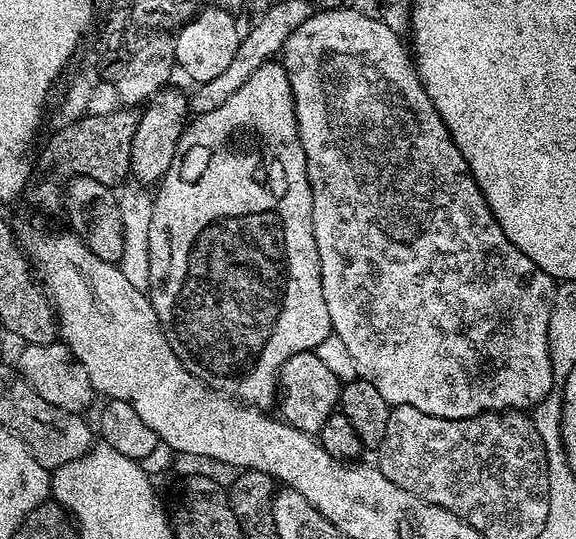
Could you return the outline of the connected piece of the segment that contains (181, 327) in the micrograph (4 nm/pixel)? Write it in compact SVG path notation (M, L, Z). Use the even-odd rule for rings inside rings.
M268 61L262 63L249 77L249 81L245 81L245 85L241 85L241 89L237 89L237 93L233 93L233 97L229 97L229 101L225 101L225 105L213 109L213 113L205 113L192 118L188 122L183 136L177 141L177 149L173 153L173 161L162 179L159 180L157 190L153 195L153 221L149 221L149 285L147 286L147 291L149 292L153 309L157 313L157 321L161 325L161 329L165 333L165 337L177 357L177 361L181 361L181 365L186 371L193 373L193 377L200 379L211 390L218 391L221 395L234 397L241 403L254 405L260 409L270 408L270 403L272 406L277 399L277 380L281 365L285 365L285 361L289 361L289 357L293 357L297 353L319 349L319 346L327 338L330 340L333 335L331 322L329 321L329 309L325 309L325 293L321 293L321 265L317 257L317 241L313 237L313 197L311 196L311 186L309 185L307 166L305 165L305 149L301 149L301 141L297 133L297 117L295 116L295 106L293 105L293 93L289 85L287 70L283 68L282 62Z

